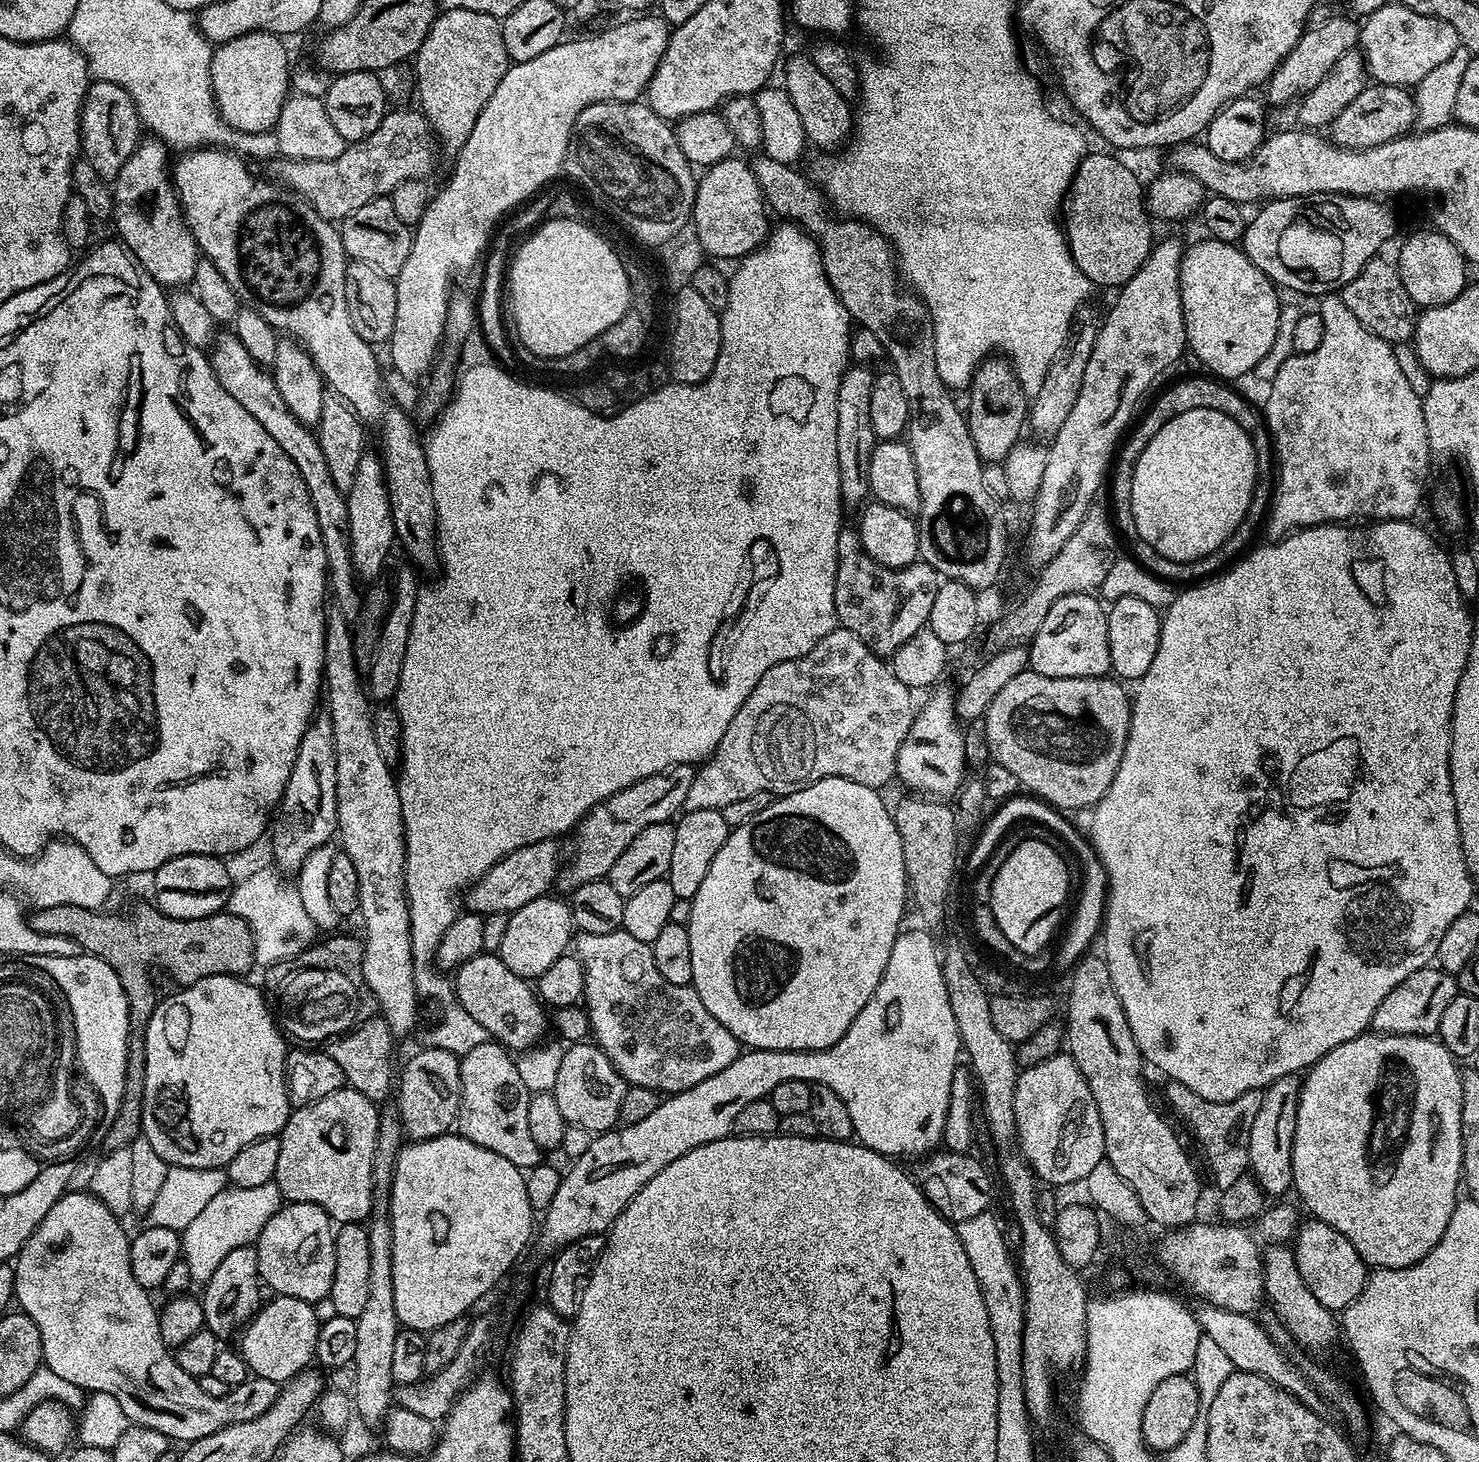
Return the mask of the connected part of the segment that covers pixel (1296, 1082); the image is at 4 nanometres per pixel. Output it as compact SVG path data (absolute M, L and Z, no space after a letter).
M1283 1076L1269 1084L1263 1089L1262 1106L1254 1118L1254 1126L1250 1126L1248 1167L1261 1192L1269 1197L1280 1196L1292 1188L1292 1147L1294 1126L1298 1118L1300 1086L1301 1081L1296 1076Z

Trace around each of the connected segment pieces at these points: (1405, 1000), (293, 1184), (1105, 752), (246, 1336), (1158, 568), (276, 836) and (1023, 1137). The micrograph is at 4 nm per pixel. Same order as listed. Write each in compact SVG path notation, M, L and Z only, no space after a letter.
M1439 966L1419 968L1382 998L1378 1010L1374 1010L1371 1027L1386 1036L1432 1036L1439 1033L1442 1013L1457 994L1453 973L1443 972Z
M347 1086L326 1094L326 1098L318 1098L289 1111L286 1126L278 1133L280 1149L274 1182L280 1188L281 1197L294 1204L318 1206L337 1225L367 1221L374 1212L372 1167L376 1157L379 1121L380 1113L373 1100Z
M1025 670L1022 674L1018 674L1018 678L1013 678L1011 682L1006 682L1006 686L1002 686L1002 690L998 690L998 694L994 694L994 702L990 702L990 706L984 711L982 717L984 740L988 743L988 752L992 755L991 759L997 764L1006 766L1006 770L1012 771L1014 778L1018 778L1021 789L1027 790L1033 797L1039 797L1055 809L1091 809L1104 797L1110 782L1114 782L1114 774L1118 770L1118 762L1122 762L1122 754L1128 741L1128 731L1132 725L1132 706L1129 693L1124 693L1123 687L1125 688L1125 685L1111 675L1095 676L1094 678L1046 678L1037 672Z
M273 1295L271 1299L269 1304L267 1301L256 1315L243 1325L239 1333L241 1336L238 1351L248 1363L251 1375L270 1378L280 1386L293 1380L299 1372L303 1372L313 1363L322 1320L321 1317L316 1317L317 1309L305 1300L277 1295Z
M1208 374L1203 375L1204 376L1192 376L1189 380L1180 380L1173 388L1166 389L1165 392L1149 406L1148 413L1146 413L1144 417L1141 415L1139 419L1135 421L1134 427L1127 433L1123 443L1119 445L1118 455L1114 460L1114 471L1110 476L1110 488L1112 484L1112 492L1116 495L1117 502L1127 505L1132 498L1132 475L1134 474L1134 466L1138 462L1142 450L1146 450L1150 438L1154 438L1154 434L1158 434L1158 430L1162 430L1162 426L1166 426L1166 422L1170 422L1170 418L1178 418L1178 414L1182 414L1186 410L1209 408L1210 410L1224 412L1230 418L1234 418L1234 422L1238 422L1238 426L1242 426L1242 430L1246 430L1249 436L1251 436L1252 444L1255 446L1258 453L1258 463L1256 466L1256 489L1252 492L1252 501L1248 507L1247 517L1240 523L1238 530L1234 530L1234 534L1230 534L1230 538L1224 543L1223 548L1214 550L1207 556L1206 564L1204 560L1189 560L1188 563L1183 564L1182 562L1174 562L1170 558L1158 554L1158 550L1154 550L1154 546L1150 546L1146 541L1137 538L1136 527L1134 526L1134 518L1132 517L1131 511L1124 510L1124 512L1118 513L1117 516L1115 513L1114 520L1118 525L1119 531L1122 533L1123 539L1125 536L1126 539L1134 541L1132 549L1130 549L1131 555L1139 560L1144 567L1149 568L1152 573L1160 577L1161 580L1169 582L1177 582L1176 580L1188 580L1184 582L1203 581L1206 576L1206 573L1204 573L1204 566L1207 564L1210 570L1209 573L1216 574L1221 570L1227 569L1237 558L1243 557L1246 549L1253 543L1251 540L1252 535L1256 532L1256 527L1258 527L1259 524L1261 527L1261 525L1265 523L1266 513L1270 508L1270 497L1274 492L1274 441L1269 433L1267 423L1262 419L1261 413L1257 411L1257 409L1256 413L1255 410L1228 385L1231 383L1225 382L1220 378L1213 378Z
M327 714L313 715L306 734L302 734L302 742L294 758L294 770L290 770L288 785L278 805L279 812L270 834L270 854L274 856L275 867L279 871L294 874L300 870L306 855L318 846L329 843L338 830L334 726Z
M1067 1054L1046 1058L1041 1064L1025 1067L1017 1075L1014 1118L1015 1147L1045 1185L1087 1181L1090 1170L1105 1159L1102 1118L1094 1094L1090 1094L1086 1078L1082 1078L1078 1066Z

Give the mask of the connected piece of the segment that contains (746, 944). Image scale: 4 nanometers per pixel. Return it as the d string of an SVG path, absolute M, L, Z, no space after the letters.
M831 776L814 782L797 792L789 792L773 799L766 810L754 814L750 822L731 829L710 870L698 886L698 894L692 899L690 922L686 926L690 934L690 966L692 967L691 987L696 989L702 1006L734 1034L741 1045L755 1050L790 1050L791 1052L820 1052L834 1046L846 1034L846 1030L858 1018L862 1006L870 1002L878 982L882 982L886 962L890 962L890 950L902 931L904 920L904 899L909 899L910 891L906 865L902 856L902 838L896 829L893 813L884 805L877 789L850 782L846 778Z

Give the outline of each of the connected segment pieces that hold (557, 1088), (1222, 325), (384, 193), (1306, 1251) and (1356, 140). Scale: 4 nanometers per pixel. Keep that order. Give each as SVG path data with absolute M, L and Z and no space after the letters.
M576 1042L563 1049L564 1057L558 1066L558 1078L552 1087L554 1102L568 1125L581 1127L593 1134L608 1134L617 1127L620 1107L626 1087L625 1080L606 1058L606 1054L592 1042Z
M1203 239L1185 247L1180 263L1187 347L1217 377L1232 378L1228 376L1244 376L1247 372L1249 375L1274 346L1282 315L1281 293L1272 279L1246 258L1243 247Z
M408 108L389 110L374 134L351 141L333 160L275 161L272 172L280 184L304 197L322 218L333 222L344 220L358 206L387 197L403 180L423 180L429 174L438 153L438 141L423 112Z
M1308 1218L1305 1224L1303 1221L1294 1237L1294 1251L1302 1282L1306 1282L1306 1286L1310 1286L1310 1294L1314 1294L1314 1298L1334 1314L1343 1313L1355 1302L1358 1294L1362 1294L1370 1275L1369 1265L1364 1263L1350 1241L1326 1222L1318 1218Z
M1372 82L1331 122L1330 139L1342 148L1373 148L1407 135L1415 123L1416 102L1407 87Z

